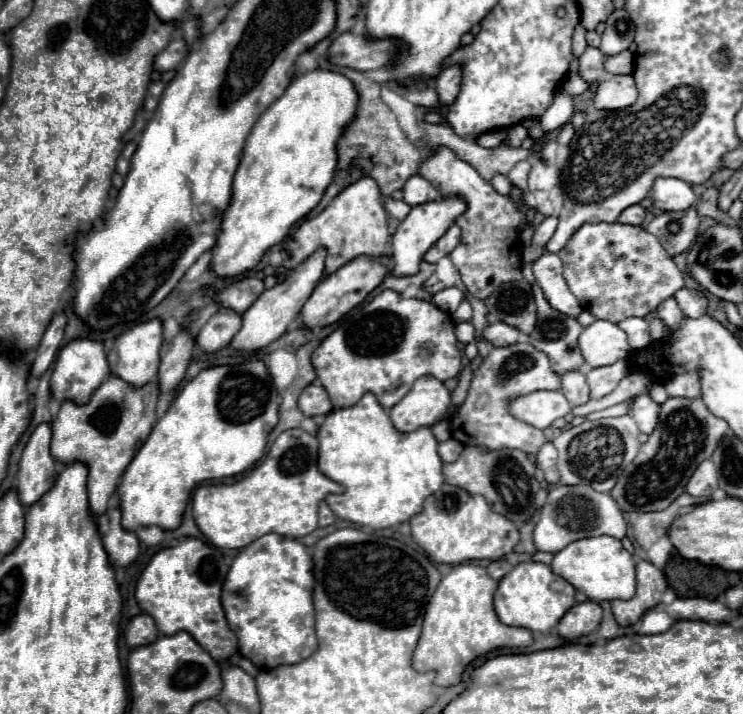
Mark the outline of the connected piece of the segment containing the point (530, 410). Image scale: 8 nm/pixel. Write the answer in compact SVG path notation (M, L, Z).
M535 391L511 401L509 411L513 417L533 427L545 429L559 417L567 417L571 413L571 405L561 391Z

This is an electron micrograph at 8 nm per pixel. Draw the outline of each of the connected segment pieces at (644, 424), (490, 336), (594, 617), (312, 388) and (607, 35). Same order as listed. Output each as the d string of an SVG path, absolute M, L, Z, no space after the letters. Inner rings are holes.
M643 393L643 395L635 397L631 417L637 421L639 431L649 435L649 433L653 433L653 429L659 421L659 405L647 393Z
M491 323L483 329L483 339L495 347L513 345L519 341L519 337L521 337L521 333L515 327L505 325L505 323Z
M595 601L577 603L559 621L557 635L563 637L565 641L573 641L573 639L577 639L581 635L589 635L591 631L595 631L599 627L601 613L603 611L601 611L599 603L595 603Z
M311 383L303 389L303 393L299 395L299 409L307 415L307 417L315 417L315 415L327 415L331 411L331 401L327 391L323 389L321 383Z
M623 9L613 11L605 21L605 31L603 31L599 49L607 57L617 55L617 53L629 49L629 45L633 43L633 33L635 33L635 27L633 27L629 13L625 13Z

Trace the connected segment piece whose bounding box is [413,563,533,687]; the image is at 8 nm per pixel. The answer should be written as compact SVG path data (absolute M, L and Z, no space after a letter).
M471 563L455 565L451 573L441 579L437 591L429 599L423 621L423 633L413 653L413 667L419 673L437 671L435 683L439 687L451 687L461 681L465 667L477 657L487 655L493 649L529 647L533 643L533 635L529 629L509 627L499 621L493 609L495 589L497 581L487 575L487 569Z

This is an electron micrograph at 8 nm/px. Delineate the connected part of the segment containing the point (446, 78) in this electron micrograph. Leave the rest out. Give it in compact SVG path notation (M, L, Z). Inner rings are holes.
M449 65L445 67L439 77L435 79L435 87L439 93L439 101L443 107L449 107L457 93L459 93L459 85L461 85L461 77L463 77L463 69L461 65Z

